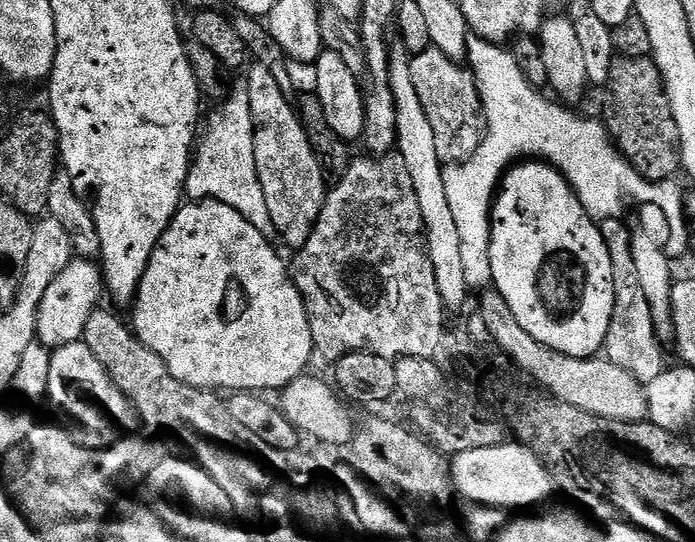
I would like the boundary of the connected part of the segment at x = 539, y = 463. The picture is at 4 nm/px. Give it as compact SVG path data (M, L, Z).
M519 442L455 453L450 460L450 480L467 501L505 510L535 509L532 508L535 504L551 498L554 489L554 477L548 465L531 448Z

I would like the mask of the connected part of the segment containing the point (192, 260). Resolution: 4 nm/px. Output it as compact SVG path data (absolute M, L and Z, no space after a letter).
M205 198L195 202L185 203L177 208L176 217L170 222L168 229L162 234L146 270L142 274L142 282L136 291L136 298L131 305L132 320L130 327L135 332L136 337L162 362L166 362L166 370L178 378L178 382L186 382L195 388L206 388L209 390L221 390L225 388L225 393L233 392L255 392L257 394L267 393L267 388L276 388L282 390L285 385L294 382L294 378L305 375L309 371L308 363L316 352L314 338L310 334L310 318L304 305L304 296L296 289L296 284L292 280L292 273L289 265L284 264L282 257L276 253L277 245L269 237L261 234L238 210L226 206L222 202L211 198Z

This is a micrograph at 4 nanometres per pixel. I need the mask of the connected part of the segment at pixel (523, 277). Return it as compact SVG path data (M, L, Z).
M529 159L517 163L504 173L500 187L492 202L492 237L490 238L490 270L495 291L506 298L506 306L514 310L514 318L530 338L538 338L542 346L550 346L550 350L558 350L562 354L570 354L570 358L586 360L595 357L601 351L608 337L610 322L614 314L614 270L610 262L610 250L606 250L606 242L602 238L599 227L594 223L582 202L576 197L576 192L568 185L568 180L556 168L547 162Z

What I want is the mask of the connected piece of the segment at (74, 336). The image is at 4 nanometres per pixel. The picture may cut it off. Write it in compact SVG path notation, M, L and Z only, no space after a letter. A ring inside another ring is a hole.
M88 258L70 261L66 270L62 270L62 274L58 274L58 278L46 286L46 294L42 294L36 319L37 341L49 350L77 343L86 330L86 318L90 318L92 311L101 303L100 292L102 296L103 288L104 277L99 263Z

